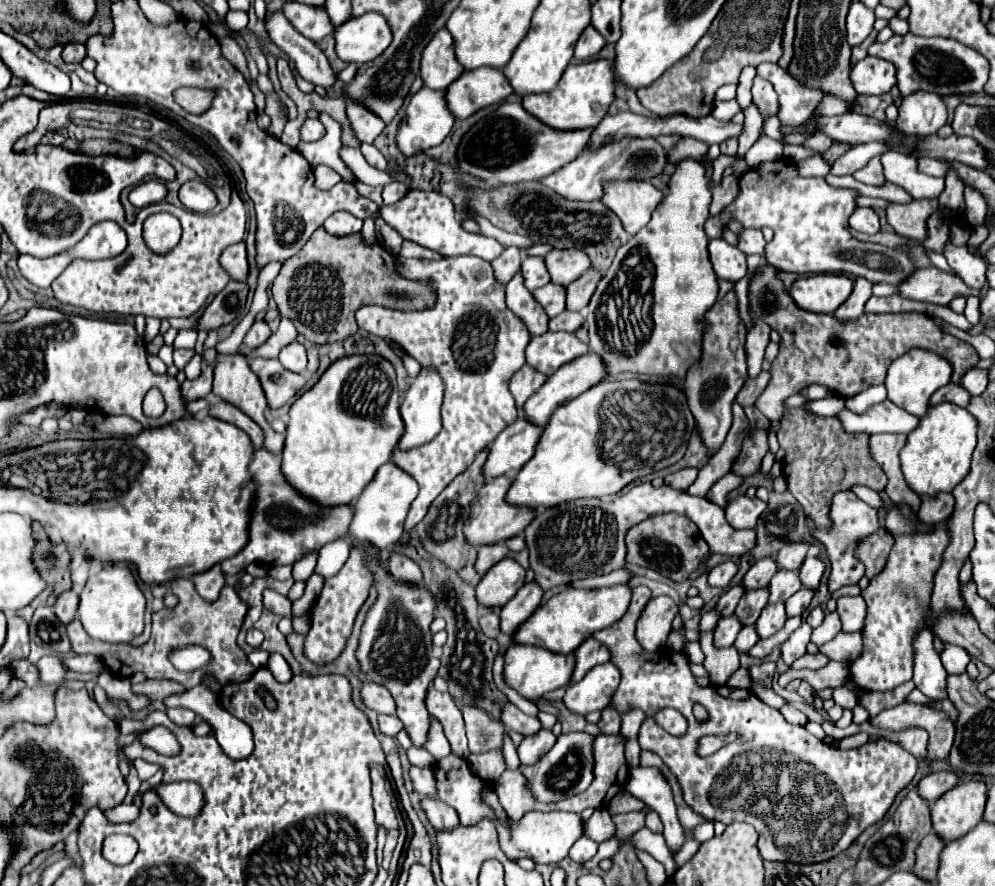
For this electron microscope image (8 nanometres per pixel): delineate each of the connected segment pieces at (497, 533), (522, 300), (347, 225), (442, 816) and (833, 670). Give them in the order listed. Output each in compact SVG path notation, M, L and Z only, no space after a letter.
M510 476L492 478L492 480L488 480L484 484L484 488L480 490L480 496L472 502L472 516L464 524L464 534L466 534L470 544L484 546L484 544L504 542L504 540L508 540L512 536L522 534L526 530L526 526L534 520L536 510L532 510L532 508L516 508L514 504L508 504L504 500L504 494L508 492L510 484L512 484Z
M520 274L514 276L506 286L506 304L508 310L524 322L530 336L540 336L548 330L548 316L534 300L534 296L526 290Z
M336 212L324 222L324 230L328 230L334 236L348 236L362 230L362 220L358 220L348 212Z
M424 796L420 800L422 804L422 810L428 818L428 822L436 828L436 830L450 830L454 826L458 826L458 816L456 816L456 810L454 808L448 808L448 804L444 804L442 800L438 798L432 798L432 796Z
M828 662L824 668L820 670L789 670L780 674L778 684L781 687L792 680L804 680L808 682L814 690L822 690L822 688L836 688L840 684L844 684L848 680L848 666L842 662Z

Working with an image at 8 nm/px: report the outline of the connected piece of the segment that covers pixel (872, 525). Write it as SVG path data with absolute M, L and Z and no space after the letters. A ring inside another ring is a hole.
M838 492L832 500L832 508L830 508L830 518L832 518L832 528L830 530L818 530L816 524L812 520L808 520L814 536L826 546L828 558L832 562L832 572L830 572L830 580L828 580L828 588L830 592L836 592L838 588L846 586L846 584L858 584L858 580L864 576L864 566L854 558L854 550L858 540L862 540L864 536L870 536L878 530L878 512L868 506L866 502L862 502L854 492Z

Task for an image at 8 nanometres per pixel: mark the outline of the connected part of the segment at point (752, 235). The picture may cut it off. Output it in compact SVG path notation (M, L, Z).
M744 228L738 234L738 248L744 254L764 254L764 246L766 246L766 240L764 240L764 236L762 236L760 230Z

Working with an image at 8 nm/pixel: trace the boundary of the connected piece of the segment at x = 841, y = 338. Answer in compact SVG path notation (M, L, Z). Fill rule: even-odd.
M762 264L750 278L748 300L754 316L780 334L780 352L770 368L772 378L756 400L756 408L768 420L776 420L776 406L810 384L824 384L844 398L852 398L874 384L884 384L890 362L912 348L928 348L944 356L954 366L952 382L960 382L960 376L978 362L978 354L968 342L944 334L926 314L862 314L858 320L840 324L830 314L806 312L790 298L772 264Z

